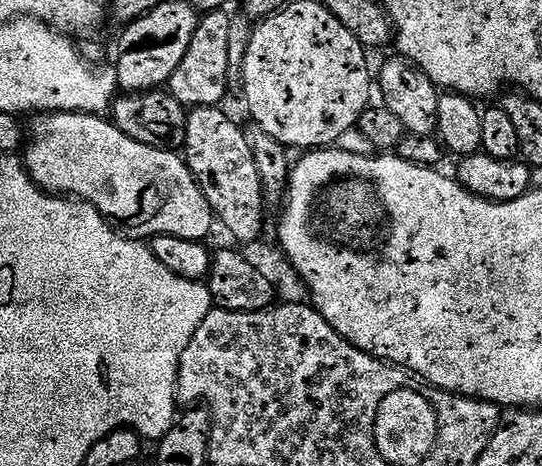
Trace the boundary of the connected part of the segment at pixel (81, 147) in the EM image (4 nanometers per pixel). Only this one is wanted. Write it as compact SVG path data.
M48 113L36 121L39 122L31 129L31 142L26 142L21 160L33 184L44 193L70 195L88 202L108 222L120 221L128 225L135 232L132 234L139 239L161 236L200 243L208 240L206 237L211 233L211 224L216 224L216 216L211 212L202 188L195 182L186 160L178 152L137 143L125 136L106 116L94 113Z

